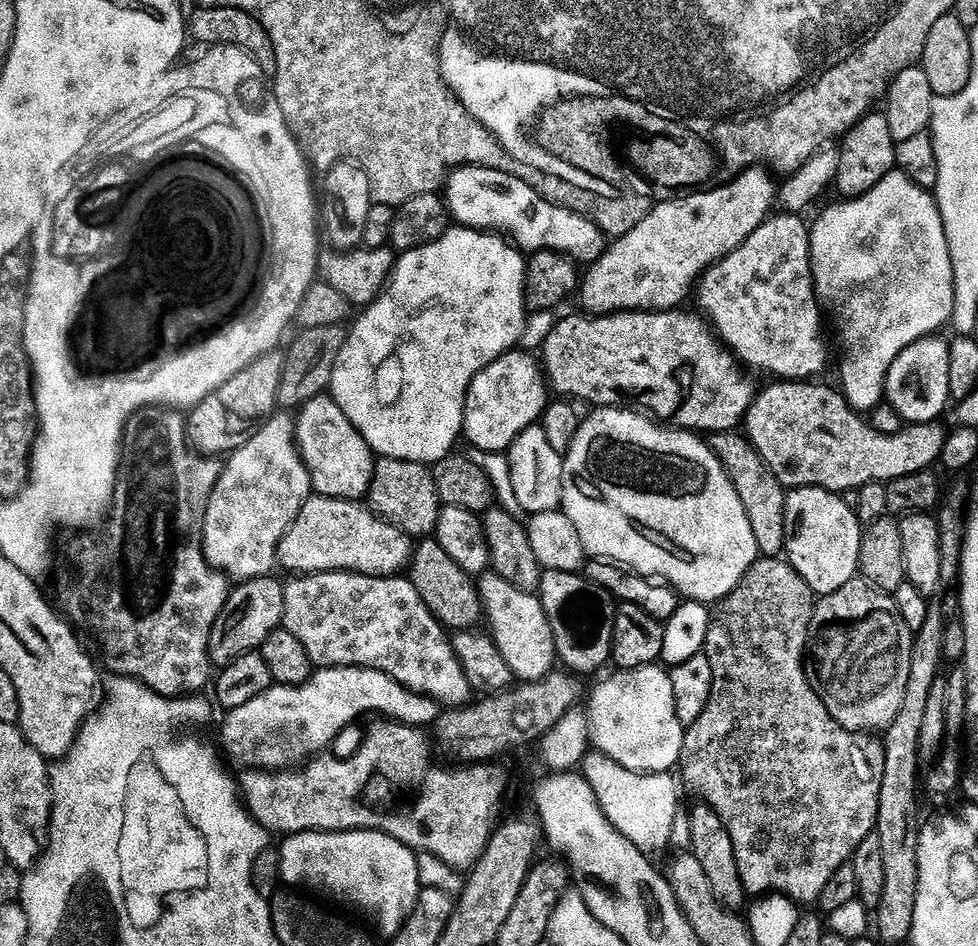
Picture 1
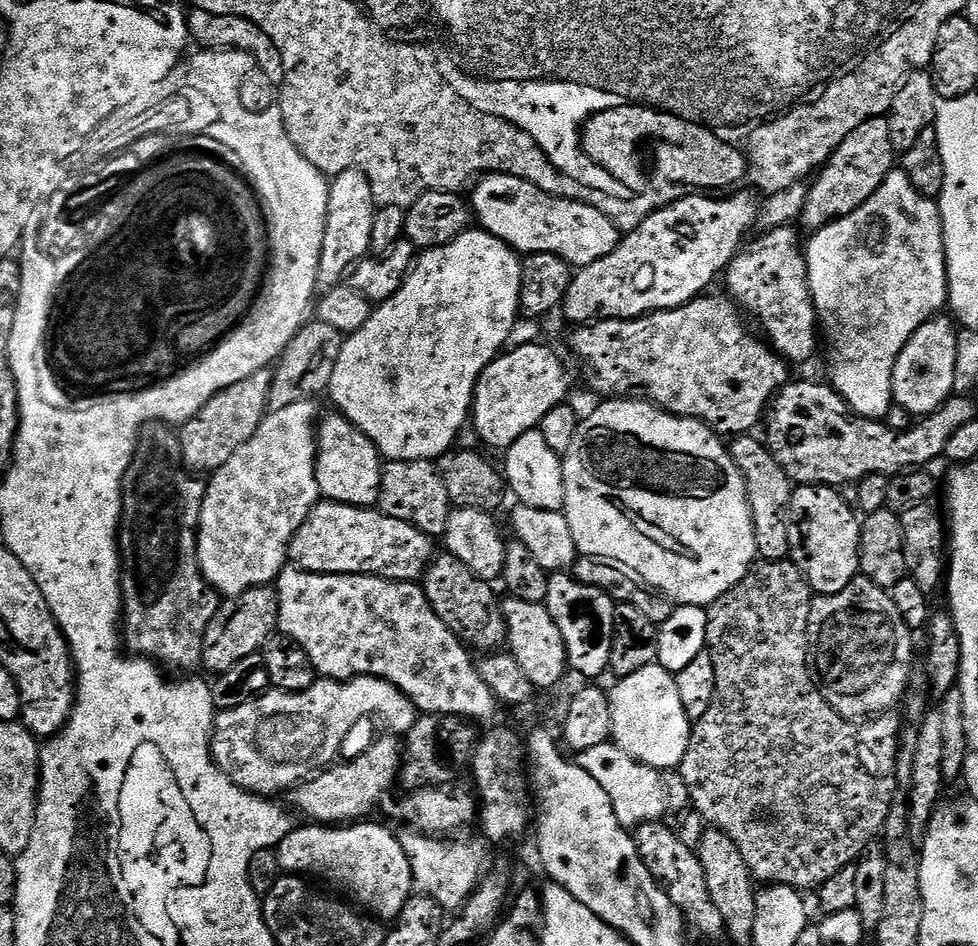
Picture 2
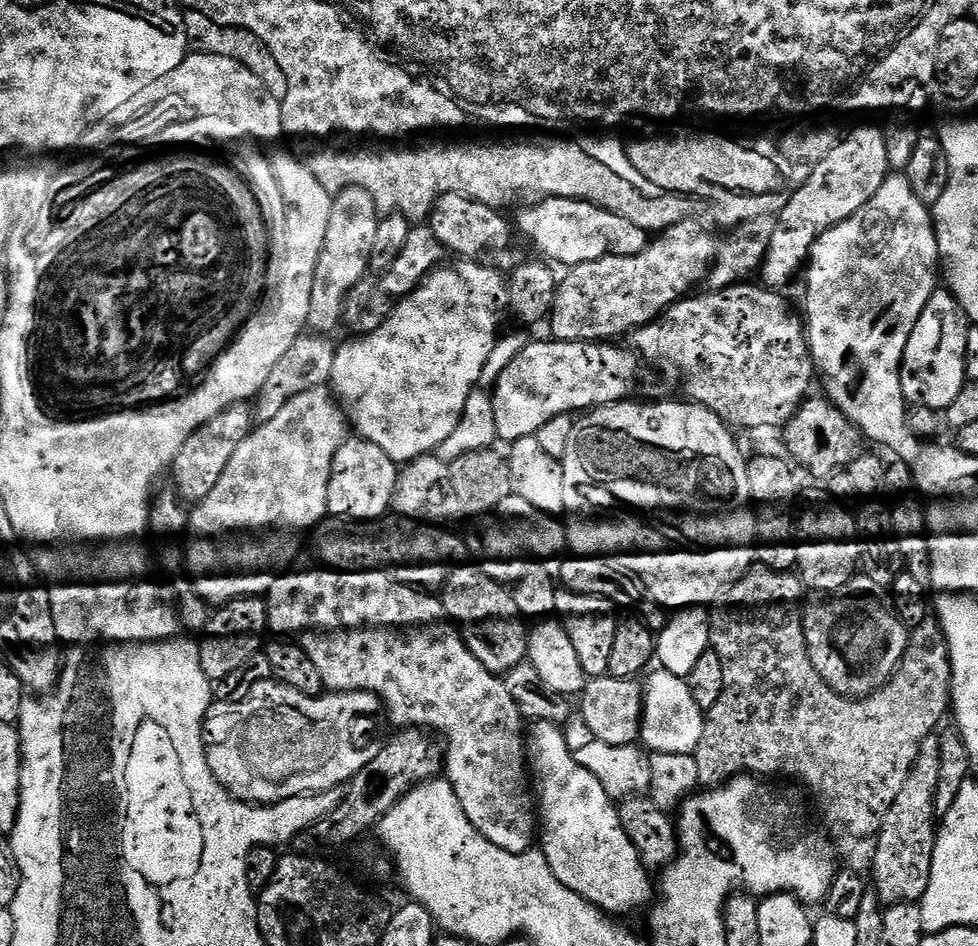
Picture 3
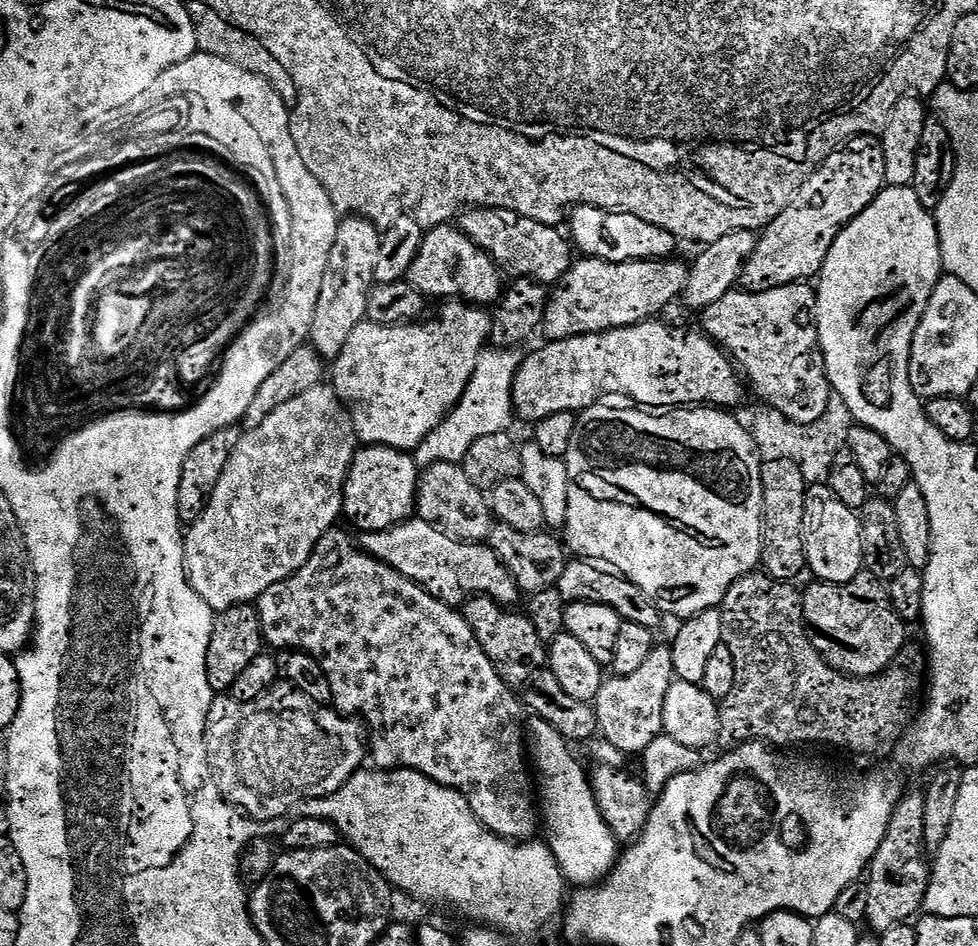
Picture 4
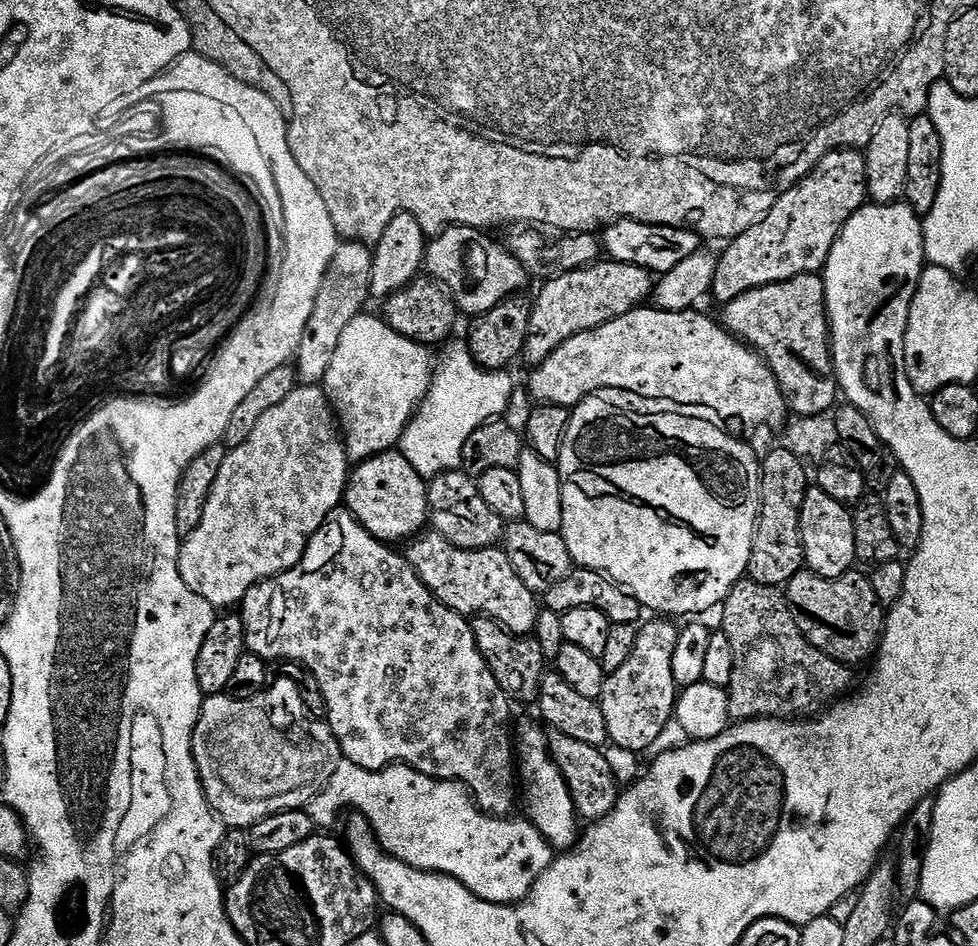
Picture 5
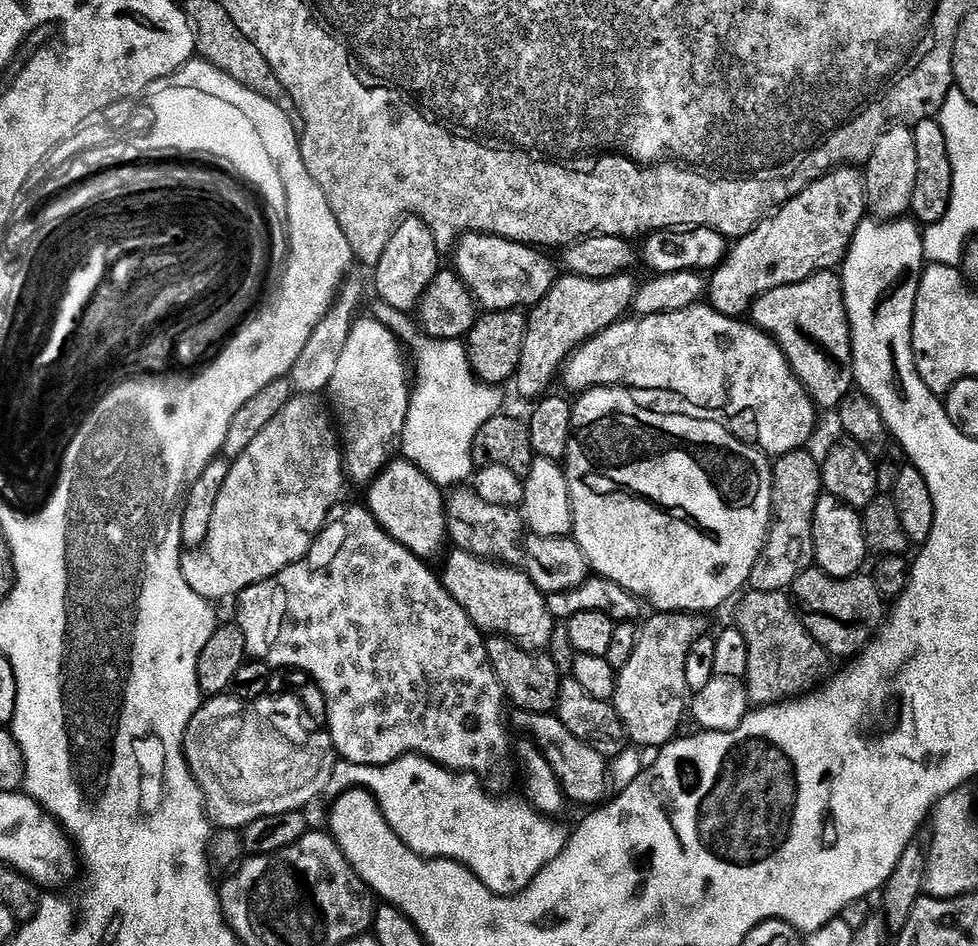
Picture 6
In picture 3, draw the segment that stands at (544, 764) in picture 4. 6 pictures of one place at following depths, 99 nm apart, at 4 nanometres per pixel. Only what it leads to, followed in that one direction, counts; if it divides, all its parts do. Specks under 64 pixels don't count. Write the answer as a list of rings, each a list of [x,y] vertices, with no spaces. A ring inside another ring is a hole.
[[[541,720],[531,721],[526,728],[526,751],[530,772],[534,777],[534,792],[539,797],[538,812],[542,817],[538,828],[539,851],[544,853],[550,870],[554,870],[554,878],[558,878],[562,886],[574,890],[574,894],[578,894],[583,900],[589,900],[601,912],[616,917],[636,912],[639,908],[647,909],[654,896],[653,881],[652,884],[648,881],[649,869],[638,858],[638,850],[634,850],[630,838],[626,838],[617,805],[606,794],[606,790],[602,790],[602,782],[598,782],[598,778],[594,778],[590,770],[578,766],[573,745],[568,745],[564,731],[559,724]]]

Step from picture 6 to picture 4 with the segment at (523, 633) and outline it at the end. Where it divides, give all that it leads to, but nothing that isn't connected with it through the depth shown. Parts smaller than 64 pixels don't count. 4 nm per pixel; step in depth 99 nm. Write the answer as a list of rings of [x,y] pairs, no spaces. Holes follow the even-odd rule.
[[[419,518],[404,520],[386,530],[366,532],[359,538],[359,547],[369,556],[398,570],[398,574],[427,590],[435,600],[454,609],[459,609],[475,596],[488,596],[505,606],[519,605],[516,603],[522,599],[510,570],[506,570],[498,554],[494,554],[487,543],[456,540]]]

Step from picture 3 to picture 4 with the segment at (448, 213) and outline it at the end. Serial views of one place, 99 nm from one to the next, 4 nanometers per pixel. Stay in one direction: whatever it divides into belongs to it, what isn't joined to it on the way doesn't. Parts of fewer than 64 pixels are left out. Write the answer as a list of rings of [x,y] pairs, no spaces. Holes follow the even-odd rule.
[[[465,207],[458,216],[458,226],[482,250],[488,252],[488,256],[495,262],[501,273],[507,274],[512,278],[523,278],[526,280],[536,280],[545,286],[555,286],[560,279],[571,270],[574,263],[573,245],[569,237],[564,236],[559,231],[559,227],[542,222],[534,222],[534,218],[519,216],[516,212],[502,211],[500,208],[469,208]]]

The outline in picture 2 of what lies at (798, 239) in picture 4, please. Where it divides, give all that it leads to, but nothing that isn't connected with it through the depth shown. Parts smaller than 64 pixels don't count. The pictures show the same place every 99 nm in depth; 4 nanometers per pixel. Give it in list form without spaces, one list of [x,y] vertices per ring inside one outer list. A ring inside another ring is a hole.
[[[876,116],[872,120],[862,122],[858,130],[854,130],[832,151],[832,156],[811,181],[806,206],[799,218],[799,223],[805,224],[809,233],[814,233],[828,225],[831,220],[837,220],[858,210],[894,171],[895,164],[892,163],[895,160],[897,163],[898,154],[892,149],[887,119]]]

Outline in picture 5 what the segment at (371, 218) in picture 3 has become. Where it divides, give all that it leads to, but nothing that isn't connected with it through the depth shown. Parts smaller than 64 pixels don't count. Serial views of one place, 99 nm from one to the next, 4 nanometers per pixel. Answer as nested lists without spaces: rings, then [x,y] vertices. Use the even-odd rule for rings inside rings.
[[[341,243],[308,323],[308,335],[300,343],[298,376],[305,385],[316,386],[323,381],[324,375],[332,369],[334,354],[338,354],[342,334],[346,334],[354,318],[365,311],[364,303],[372,296],[373,257],[373,249],[367,244]]]

